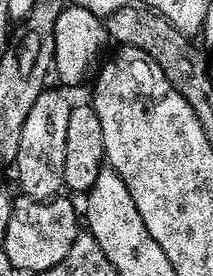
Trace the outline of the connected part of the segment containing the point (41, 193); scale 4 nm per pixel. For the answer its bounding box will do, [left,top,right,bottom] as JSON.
[17,89,73,201]

